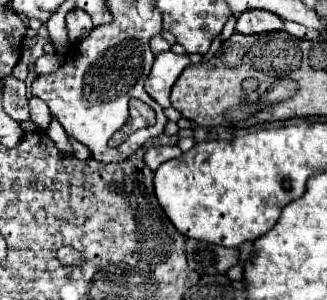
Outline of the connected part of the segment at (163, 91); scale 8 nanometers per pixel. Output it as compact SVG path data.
M166 52L166 54L158 56L158 60L154 62L152 72L148 76L146 90L160 106L164 106L164 108L170 106L170 88L188 64L190 64L188 54Z

